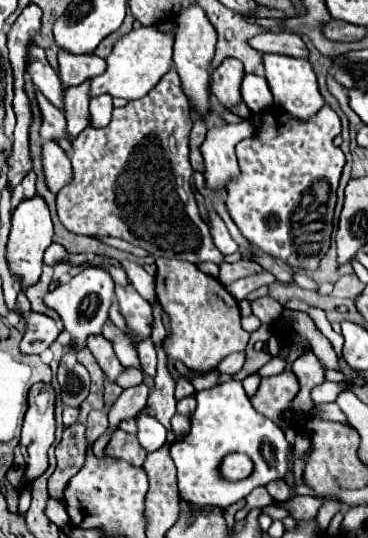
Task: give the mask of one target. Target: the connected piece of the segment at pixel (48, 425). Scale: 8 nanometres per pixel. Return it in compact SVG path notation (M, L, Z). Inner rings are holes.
M37 384L29 392L29 410L25 414L23 432L19 440L21 454L25 458L25 476L17 490L37 480L49 466L47 450L55 438L55 392L51 384Z

